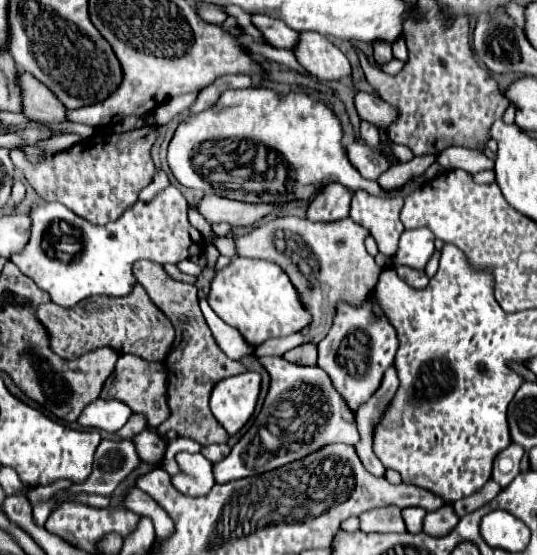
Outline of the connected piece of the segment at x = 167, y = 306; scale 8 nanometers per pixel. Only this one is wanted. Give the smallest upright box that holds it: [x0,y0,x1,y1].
[134,262,246,444]

